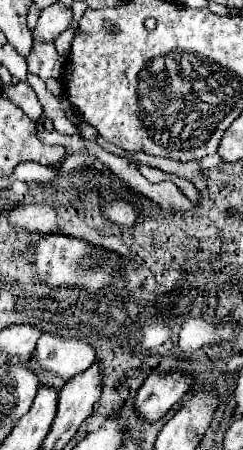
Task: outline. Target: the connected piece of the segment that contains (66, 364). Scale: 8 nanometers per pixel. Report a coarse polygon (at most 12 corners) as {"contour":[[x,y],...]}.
{"contour":[[45,332],[35,348],[41,368],[65,380],[87,370],[95,348]]}

